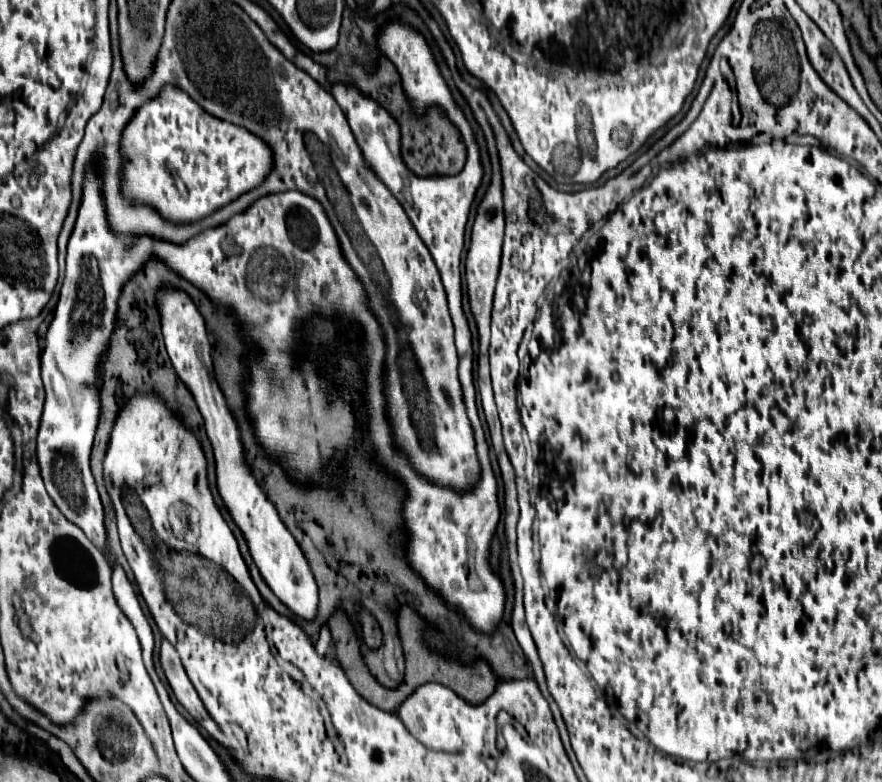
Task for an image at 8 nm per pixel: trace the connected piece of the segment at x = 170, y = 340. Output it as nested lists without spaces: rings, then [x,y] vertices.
[[[159,288],[155,294],[155,306],[157,306],[157,312],[161,316],[161,332],[165,338],[167,354],[169,354],[179,378],[191,390],[201,414],[205,418],[207,436],[209,436],[213,450],[215,450],[219,494],[225,500],[233,520],[237,522],[237,526],[245,534],[251,556],[253,556],[261,576],[265,578],[265,582],[273,590],[273,594],[295,616],[299,616],[307,622],[313,622],[317,616],[317,604],[319,604],[315,578],[311,574],[311,568],[309,568],[305,556],[301,554],[301,548],[295,548],[295,538],[291,536],[291,532],[280,519],[275,506],[265,498],[265,494],[257,486],[255,478],[251,476],[251,470],[245,462],[239,428],[237,428],[237,423],[228,410],[215,372],[213,372],[211,344],[207,340],[205,322],[199,314],[197,306],[193,304],[193,300],[183,290],[177,290],[177,288]]]

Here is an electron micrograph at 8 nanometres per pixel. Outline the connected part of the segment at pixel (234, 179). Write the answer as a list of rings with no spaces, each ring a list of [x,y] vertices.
[[[167,86],[159,98],[149,100],[145,108],[139,108],[139,112],[135,112],[133,120],[125,126],[121,154],[125,158],[123,196],[129,202],[151,204],[163,218],[177,224],[195,222],[223,208],[243,192],[259,186],[271,170],[271,156],[267,156],[267,146],[257,136],[249,134],[241,126],[223,122],[207,114],[185,92],[179,92],[173,86]]]

